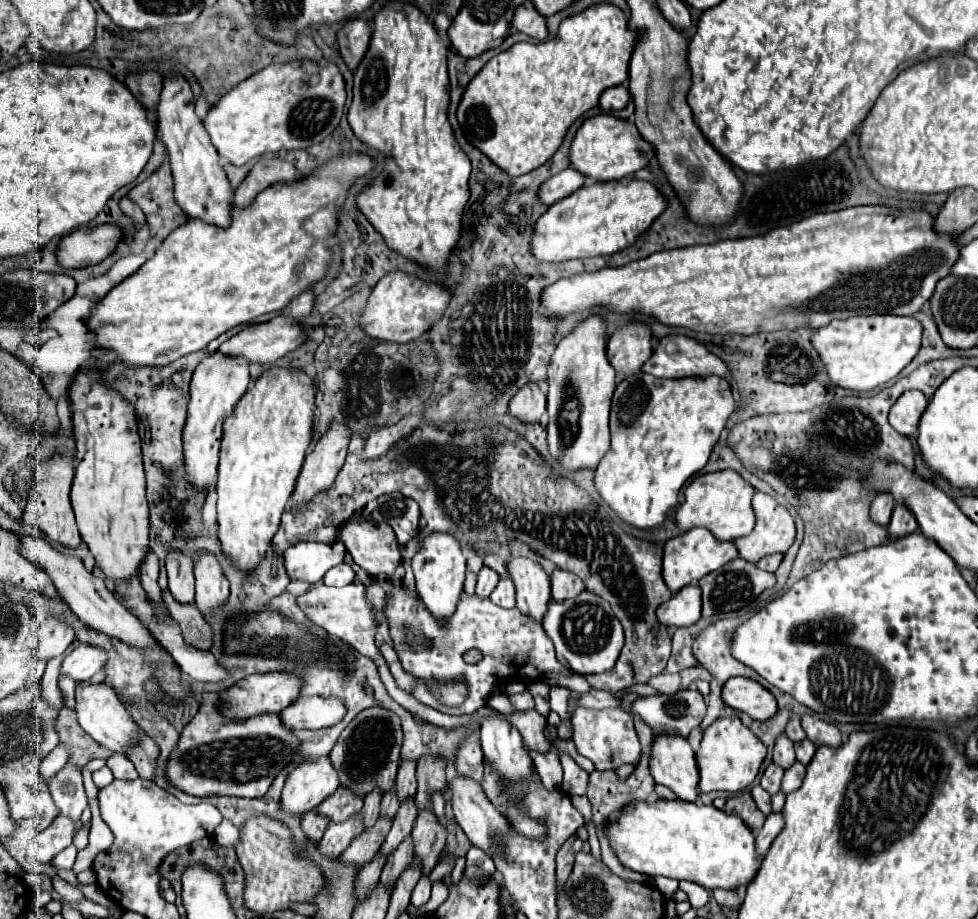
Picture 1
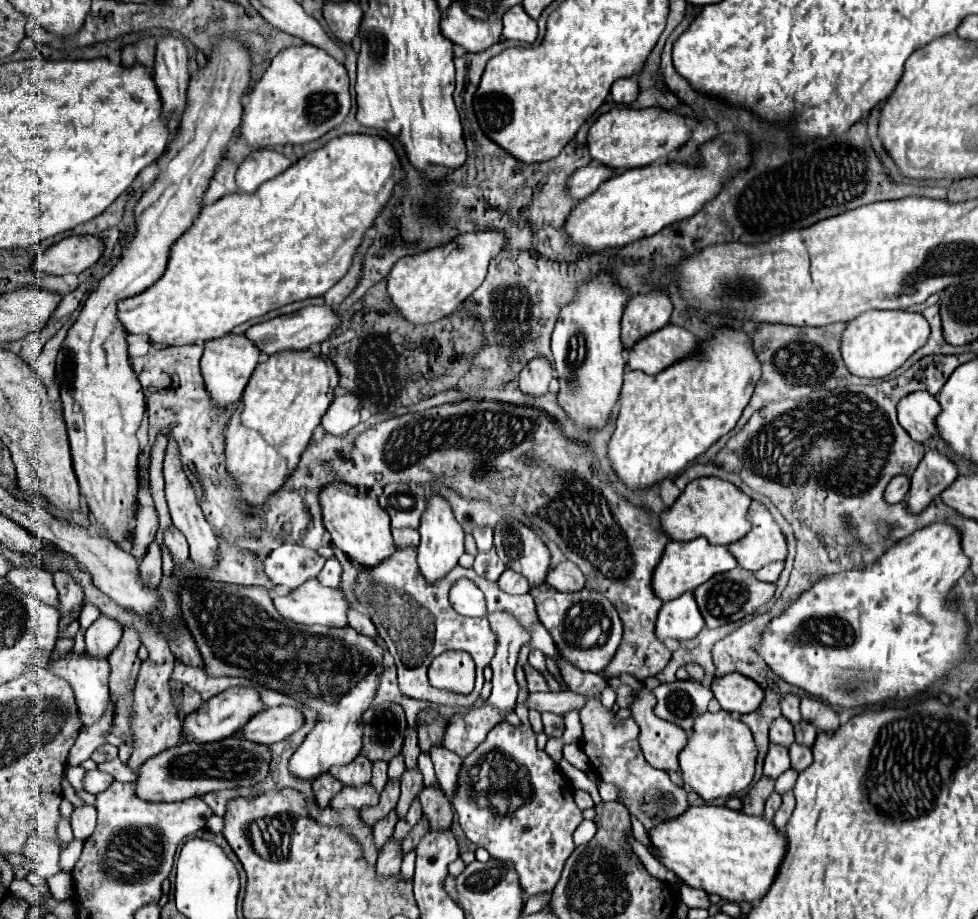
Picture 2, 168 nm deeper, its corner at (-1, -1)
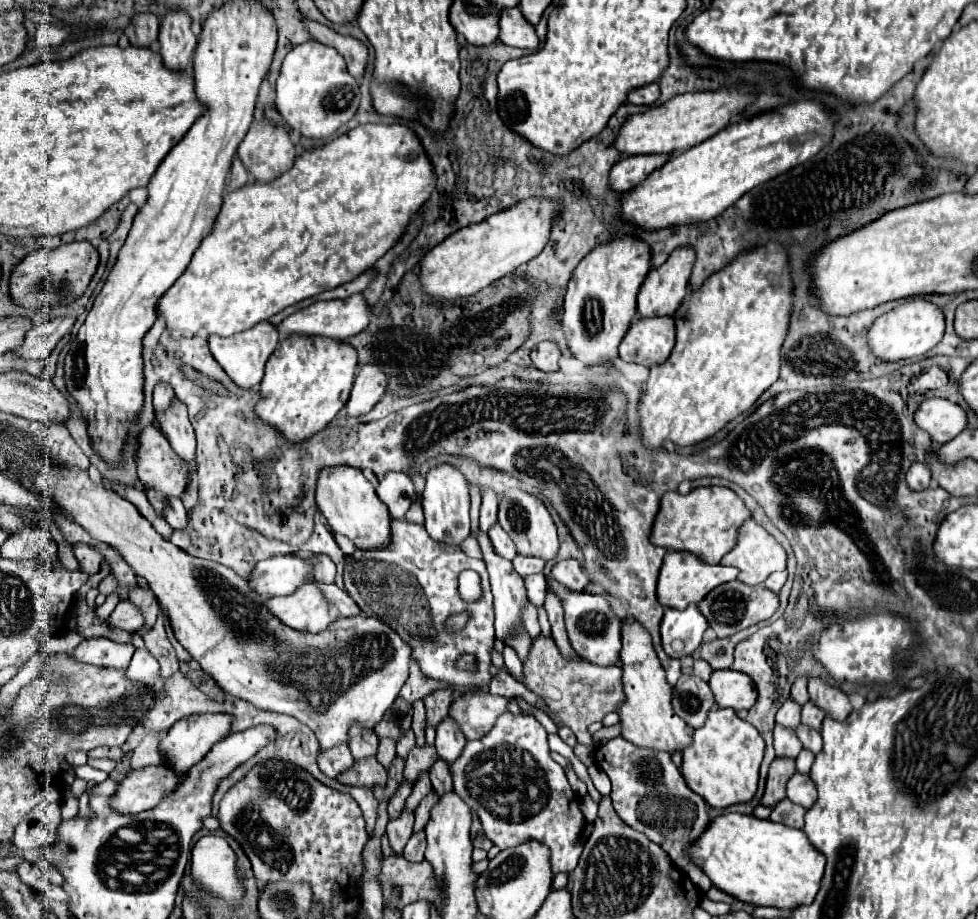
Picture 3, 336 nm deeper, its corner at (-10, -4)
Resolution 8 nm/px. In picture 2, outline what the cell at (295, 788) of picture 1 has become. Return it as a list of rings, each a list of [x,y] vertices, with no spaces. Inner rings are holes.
[[[188,580],[188,586],[180,592],[182,612],[190,632],[202,652],[204,668],[210,676],[242,676],[256,684],[280,690],[298,702],[314,708],[320,714],[314,730],[306,736],[302,746],[290,758],[290,774],[300,780],[316,780],[330,772],[332,766],[350,764],[362,748],[362,732],[358,732],[358,720],[368,710],[374,688],[378,686],[378,672],[382,670],[384,648],[378,648],[374,640],[358,634],[354,628],[322,628],[304,626],[280,616],[266,588],[238,588],[232,584],[210,580]]]

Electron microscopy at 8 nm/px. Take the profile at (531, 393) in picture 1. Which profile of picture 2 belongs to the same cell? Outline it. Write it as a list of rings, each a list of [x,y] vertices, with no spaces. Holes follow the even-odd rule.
[[[538,358],[532,360],[530,364],[526,364],[526,368],[520,372],[520,390],[526,396],[534,396],[540,398],[550,390],[550,382],[552,382],[554,374],[552,374],[552,366]]]

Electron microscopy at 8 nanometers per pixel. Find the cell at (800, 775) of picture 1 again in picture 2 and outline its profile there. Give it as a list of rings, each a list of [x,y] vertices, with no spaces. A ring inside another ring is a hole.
[[[794,742],[790,746],[790,760],[792,760],[792,768],[796,772],[802,772],[812,764],[812,750],[810,748],[802,748],[800,744]]]

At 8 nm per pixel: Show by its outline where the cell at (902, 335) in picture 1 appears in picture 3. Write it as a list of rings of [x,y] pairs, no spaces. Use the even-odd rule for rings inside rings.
[[[917,297],[917,299],[903,301],[899,307],[881,315],[873,323],[869,331],[869,347],[883,361],[911,359],[911,357],[925,355],[929,349],[933,349],[941,341],[943,333],[945,333],[945,315],[941,307]]]

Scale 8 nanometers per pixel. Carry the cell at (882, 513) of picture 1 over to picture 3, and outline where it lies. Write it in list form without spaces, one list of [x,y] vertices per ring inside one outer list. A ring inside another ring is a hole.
[[[913,463],[907,471],[907,483],[911,489],[927,489],[931,483],[931,471],[925,463]]]

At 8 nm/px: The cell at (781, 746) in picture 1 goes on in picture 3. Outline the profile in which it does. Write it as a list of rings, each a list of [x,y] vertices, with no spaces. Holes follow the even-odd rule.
[[[791,697],[781,705],[781,709],[777,711],[777,721],[783,723],[783,727],[791,727],[797,729],[797,725],[801,723],[801,705],[797,701],[793,701]]]

